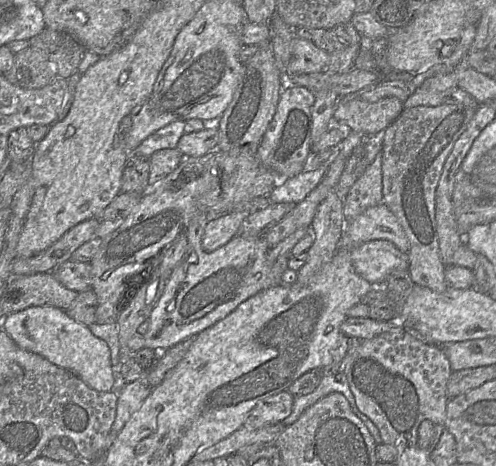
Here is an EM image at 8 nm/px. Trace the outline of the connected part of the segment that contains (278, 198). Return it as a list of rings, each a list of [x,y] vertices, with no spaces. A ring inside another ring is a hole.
[[[321,165],[316,170],[301,172],[283,183],[279,183],[281,185],[275,185],[267,197],[273,203],[284,202],[296,205],[302,202],[321,182],[328,166]]]

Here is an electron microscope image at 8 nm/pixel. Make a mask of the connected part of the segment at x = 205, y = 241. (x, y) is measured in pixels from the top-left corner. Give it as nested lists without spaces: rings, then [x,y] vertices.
[[[232,210],[208,221],[202,237],[202,248],[213,252],[238,234],[243,220],[250,215],[246,210]]]

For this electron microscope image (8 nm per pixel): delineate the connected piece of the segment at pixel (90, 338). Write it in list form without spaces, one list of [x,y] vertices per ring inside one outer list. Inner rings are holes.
[[[33,306],[5,316],[2,329],[22,349],[41,355],[52,364],[79,377],[90,388],[99,392],[110,392],[115,383],[115,372],[111,363],[111,352],[105,341],[92,334],[89,327],[70,318],[66,311],[53,306]]]

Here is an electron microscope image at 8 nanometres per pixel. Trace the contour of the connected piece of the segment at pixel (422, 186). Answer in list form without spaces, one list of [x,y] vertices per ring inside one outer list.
[[[441,104],[402,110],[384,130],[381,149],[384,203],[402,225],[410,244],[409,272],[415,285],[437,293],[448,288],[441,261],[436,222],[436,189],[444,163],[478,107]]]

